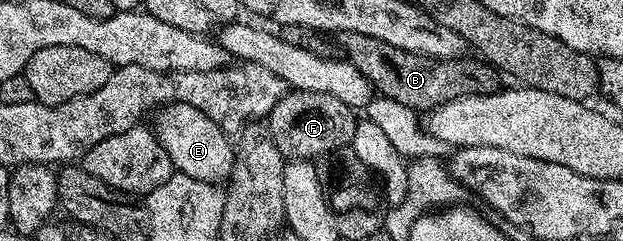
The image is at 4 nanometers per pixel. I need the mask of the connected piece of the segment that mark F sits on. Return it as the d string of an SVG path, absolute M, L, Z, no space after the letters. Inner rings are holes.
M286 91L284 98L269 111L267 123L269 133L275 146L281 151L282 156L289 160L313 160L317 156L325 156L336 148L348 149L355 138L355 128L359 116L354 109L347 106L347 102L339 102L332 94L319 94L318 92Z

